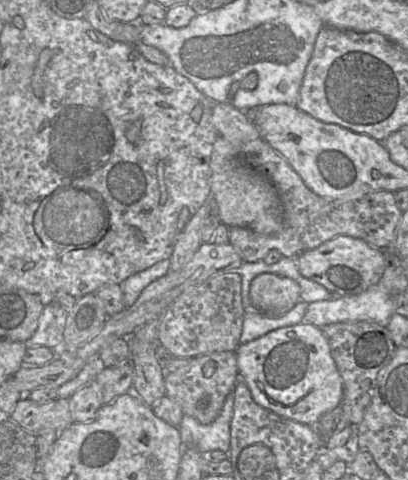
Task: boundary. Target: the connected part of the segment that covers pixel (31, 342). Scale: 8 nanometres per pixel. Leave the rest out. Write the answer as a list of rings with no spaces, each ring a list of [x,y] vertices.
[[[58,304],[44,306],[34,335],[26,342],[27,348],[48,347],[59,350],[63,345],[68,313]]]

